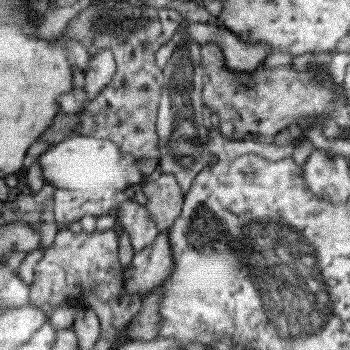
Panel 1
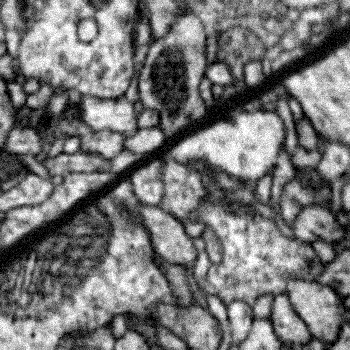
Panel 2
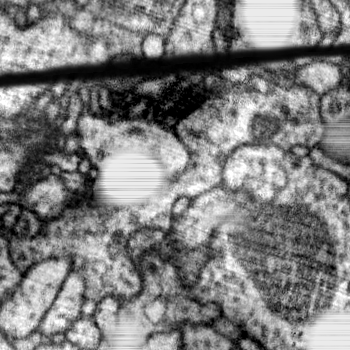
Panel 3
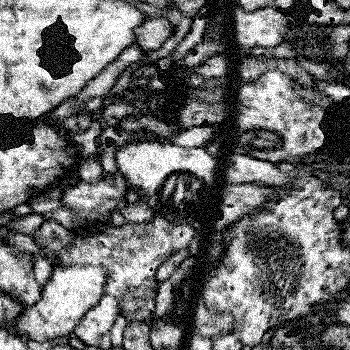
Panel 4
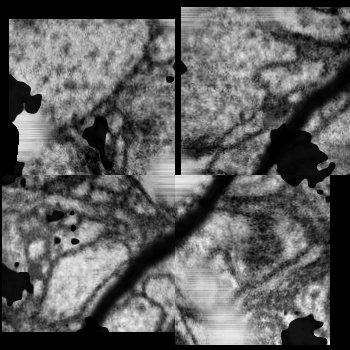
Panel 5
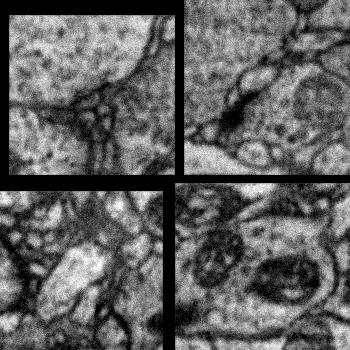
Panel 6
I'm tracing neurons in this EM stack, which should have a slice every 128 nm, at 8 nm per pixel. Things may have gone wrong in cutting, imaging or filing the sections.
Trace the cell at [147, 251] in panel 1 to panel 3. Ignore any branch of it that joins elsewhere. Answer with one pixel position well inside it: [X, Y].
[193, 230]

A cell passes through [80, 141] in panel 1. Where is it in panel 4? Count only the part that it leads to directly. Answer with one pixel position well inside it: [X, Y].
[148, 166]

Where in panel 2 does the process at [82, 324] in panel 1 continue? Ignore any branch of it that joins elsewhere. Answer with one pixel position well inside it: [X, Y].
[240, 317]

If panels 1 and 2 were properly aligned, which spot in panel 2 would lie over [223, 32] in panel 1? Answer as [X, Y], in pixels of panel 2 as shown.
[128, 55]

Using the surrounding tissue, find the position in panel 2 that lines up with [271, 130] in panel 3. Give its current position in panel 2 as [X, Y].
[83, 161]

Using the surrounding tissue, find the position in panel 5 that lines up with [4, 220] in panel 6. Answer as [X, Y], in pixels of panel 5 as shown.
[33, 190]

